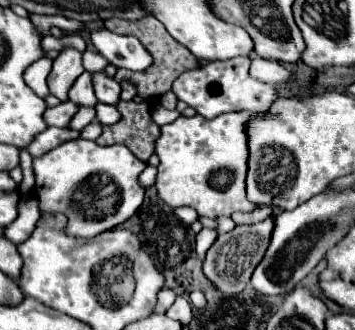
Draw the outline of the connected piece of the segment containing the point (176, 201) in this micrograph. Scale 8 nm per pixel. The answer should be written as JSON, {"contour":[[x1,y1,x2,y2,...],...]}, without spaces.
{"contour":[[235,111,235,113,223,113,215,119,203,119,201,115,193,117,183,117,179,115,173,123,161,127,161,135,155,141,155,153,159,157,159,173,157,173,157,191,159,197,169,205,169,207,193,207,199,215,205,215,209,219,215,219,219,215,229,217,233,211,253,211,255,205,247,201,245,197,245,175,247,175,247,157,249,157,249,147,247,147,247,125,257,119,265,117,269,111,255,113,255,111]]}

